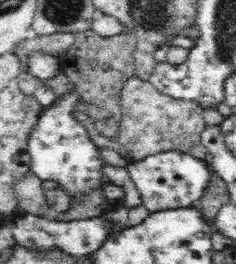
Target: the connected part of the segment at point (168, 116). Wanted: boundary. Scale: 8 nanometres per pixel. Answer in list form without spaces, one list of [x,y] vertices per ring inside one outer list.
[[[129,77],[120,91],[121,107],[121,140],[112,140],[103,137],[93,127],[92,117],[88,115],[85,107],[79,105],[72,107],[69,114],[85,127],[92,141],[106,151],[116,151],[129,163],[143,161],[145,157],[156,155],[166,150],[182,150],[194,157],[206,157],[206,148],[201,144],[201,133],[206,127],[202,104],[194,100],[183,100],[162,93],[150,80]]]

